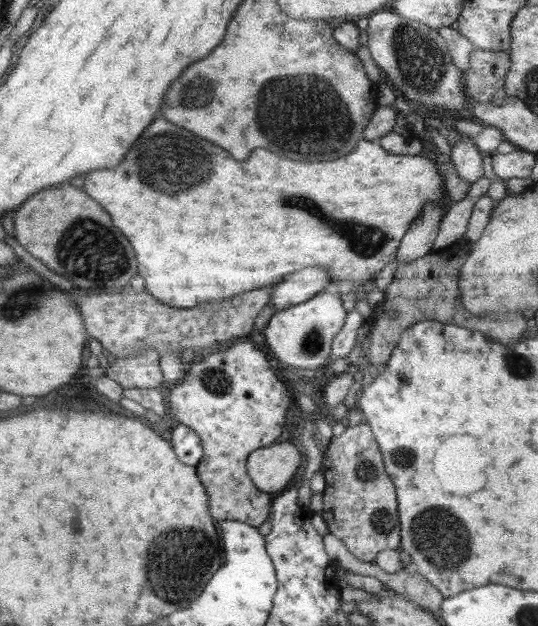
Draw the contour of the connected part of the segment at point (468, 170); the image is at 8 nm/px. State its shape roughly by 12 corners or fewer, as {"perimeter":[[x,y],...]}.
{"perimeter":[[461,136],[451,160],[462,179],[483,176],[482,153],[470,136]]}

